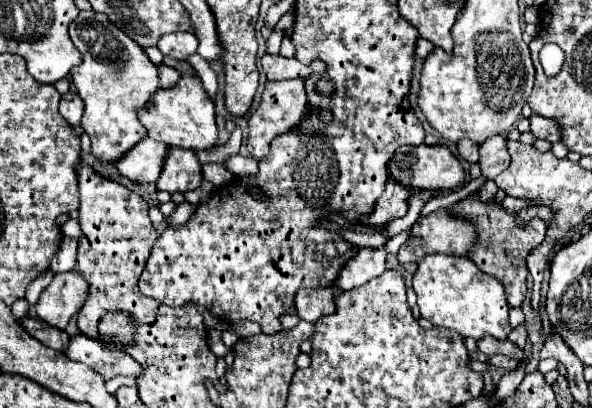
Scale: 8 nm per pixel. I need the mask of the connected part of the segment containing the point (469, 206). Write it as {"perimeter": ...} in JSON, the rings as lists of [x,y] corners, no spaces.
{"perimeter":[[[466,198],[458,204],[452,206],[452,210],[458,216],[464,216],[468,220],[472,220],[476,224],[476,230],[480,234],[480,240],[476,244],[476,248],[470,252],[470,260],[482,268],[486,274],[494,276],[506,290],[506,300],[510,306],[520,306],[526,298],[526,276],[528,276],[528,268],[526,268],[526,258],[530,254],[532,248],[538,248],[540,242],[546,236],[546,224],[542,220],[532,220],[526,228],[518,228],[514,224],[514,216],[508,218],[508,214],[504,214],[504,210],[500,210],[498,206],[494,206],[494,202],[480,202],[476,198]]]}

